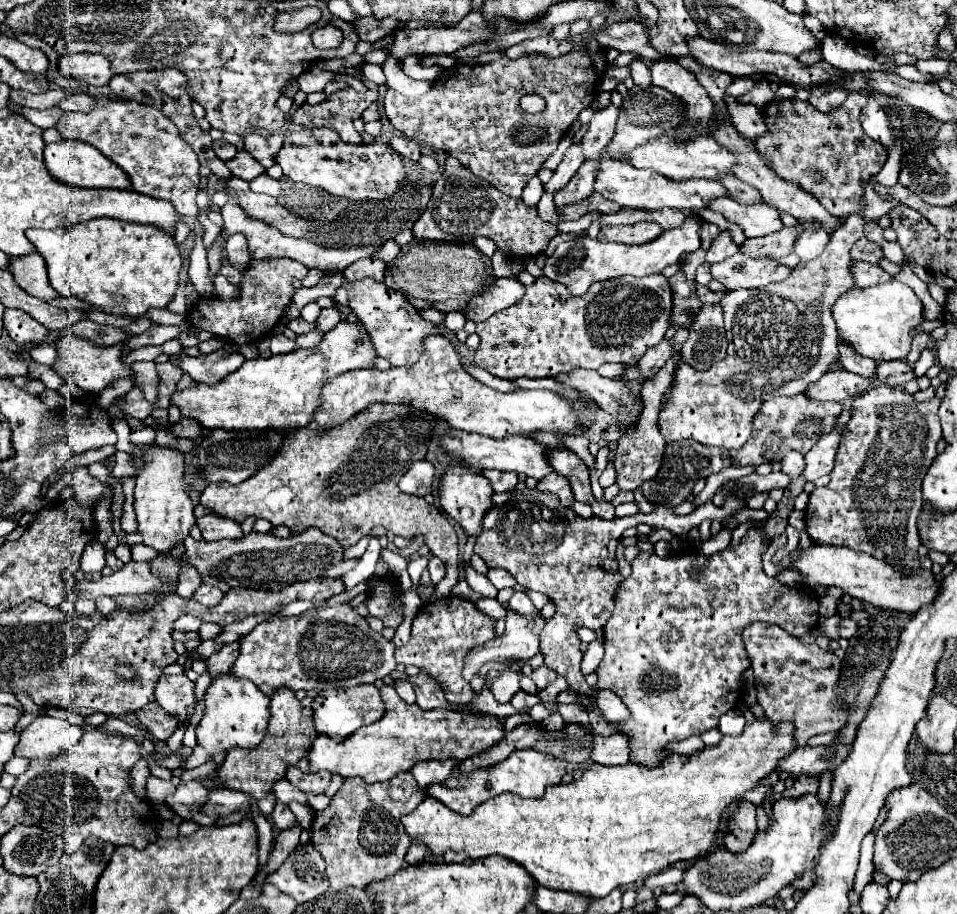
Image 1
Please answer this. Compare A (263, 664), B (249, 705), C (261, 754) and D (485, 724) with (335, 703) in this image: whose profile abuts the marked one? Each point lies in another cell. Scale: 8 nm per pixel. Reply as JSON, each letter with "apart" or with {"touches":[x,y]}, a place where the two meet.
{"A":{"touches":[343,686]},"B":"apart","C":{"touches":[313,720]},"D":{"touches":[358,727]}}

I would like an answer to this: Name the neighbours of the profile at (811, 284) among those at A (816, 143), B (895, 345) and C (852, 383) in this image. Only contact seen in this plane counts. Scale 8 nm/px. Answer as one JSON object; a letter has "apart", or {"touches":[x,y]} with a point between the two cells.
{"A":{"touches":[868,181]},"B":{"touches":[831,312]},"C":{"touches":[820,377]}}

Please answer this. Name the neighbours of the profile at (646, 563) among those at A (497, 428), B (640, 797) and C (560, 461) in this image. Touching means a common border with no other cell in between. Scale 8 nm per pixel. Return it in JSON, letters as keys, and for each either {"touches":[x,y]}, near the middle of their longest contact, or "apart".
{"A":"apart","B":{"touches":[648,764]},"C":"apart"}

